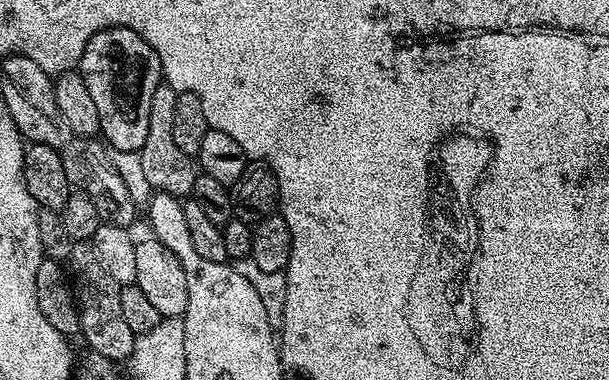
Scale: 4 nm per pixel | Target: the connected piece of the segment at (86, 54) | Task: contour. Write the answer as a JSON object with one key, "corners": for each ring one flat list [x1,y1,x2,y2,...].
{"corners":[[124,27,98,31,89,37,77,70,97,105,97,117,101,117,99,129,106,146,139,152,149,133,149,104,153,101,153,92,163,82,161,61,149,41]]}

